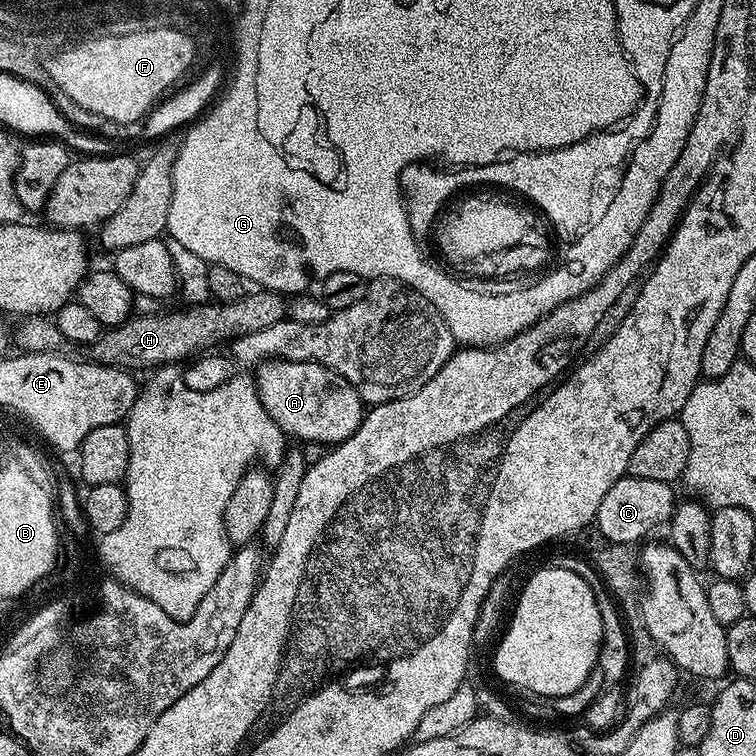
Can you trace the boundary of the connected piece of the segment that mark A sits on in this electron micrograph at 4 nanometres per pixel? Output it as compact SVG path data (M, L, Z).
M265 360L255 369L254 379L262 406L266 406L270 418L274 418L285 437L335 446L350 438L364 421L366 405L358 390L342 374L318 362Z

